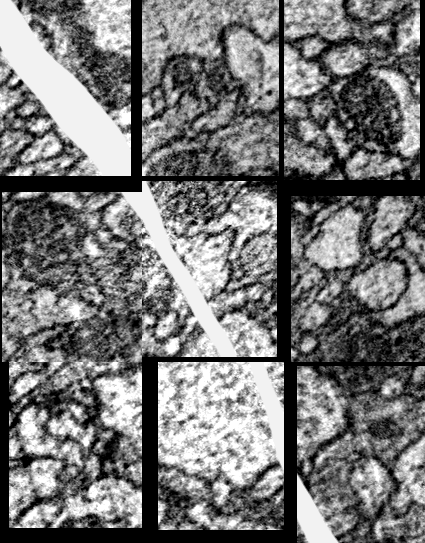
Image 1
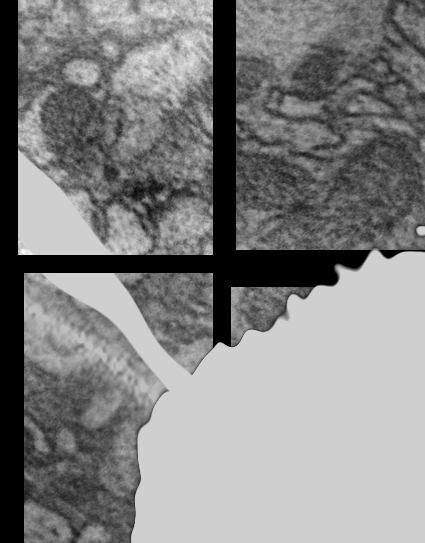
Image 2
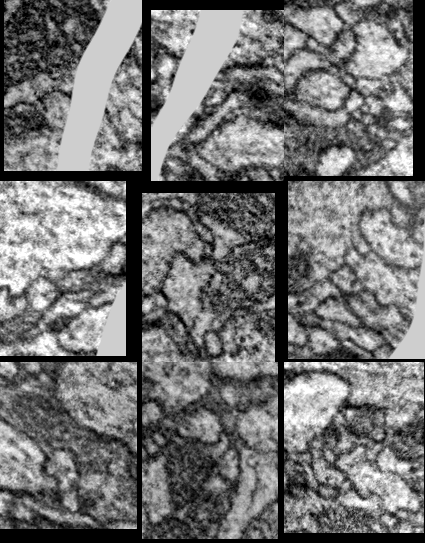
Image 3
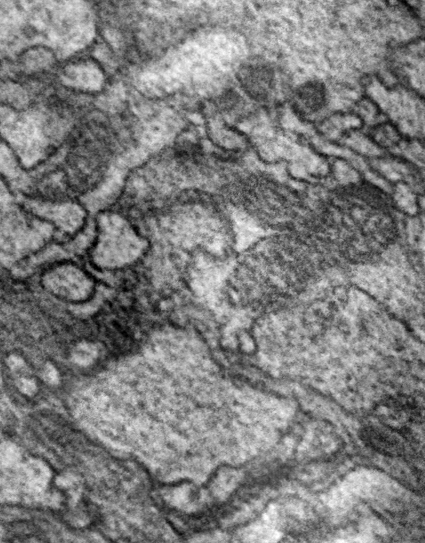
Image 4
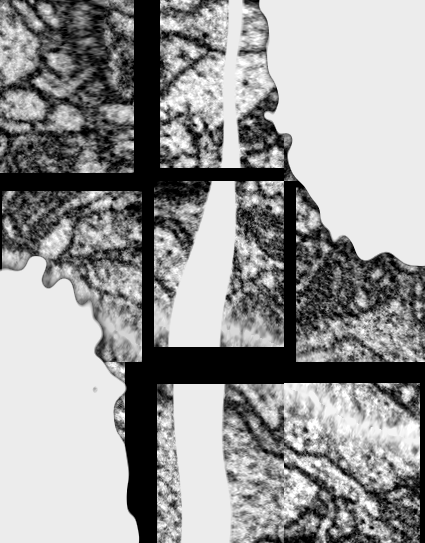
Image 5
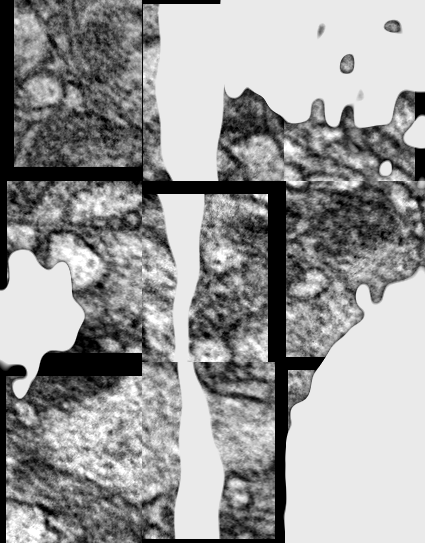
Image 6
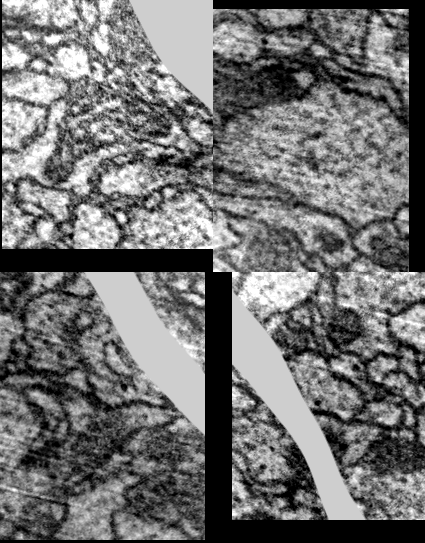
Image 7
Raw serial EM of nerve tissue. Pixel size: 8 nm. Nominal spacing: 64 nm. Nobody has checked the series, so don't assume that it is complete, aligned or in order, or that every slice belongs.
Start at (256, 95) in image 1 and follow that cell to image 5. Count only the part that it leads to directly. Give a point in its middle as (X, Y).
(214, 90)

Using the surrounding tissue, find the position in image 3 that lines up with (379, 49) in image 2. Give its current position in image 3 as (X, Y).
(346, 255)

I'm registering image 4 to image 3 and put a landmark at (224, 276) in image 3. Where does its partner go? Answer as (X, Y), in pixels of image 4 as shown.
(249, 270)

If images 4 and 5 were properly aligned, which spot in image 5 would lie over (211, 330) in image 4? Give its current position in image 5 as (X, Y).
(250, 403)

